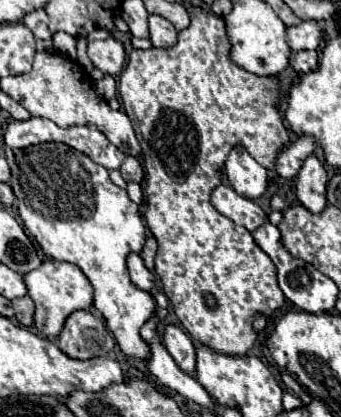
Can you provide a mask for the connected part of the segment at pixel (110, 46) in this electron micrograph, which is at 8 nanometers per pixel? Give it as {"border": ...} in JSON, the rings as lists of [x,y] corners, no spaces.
{"border":[[[105,38],[105,40],[93,40],[89,42],[87,54],[95,68],[99,68],[103,74],[117,76],[123,70],[125,62],[125,50],[119,40]]]}

